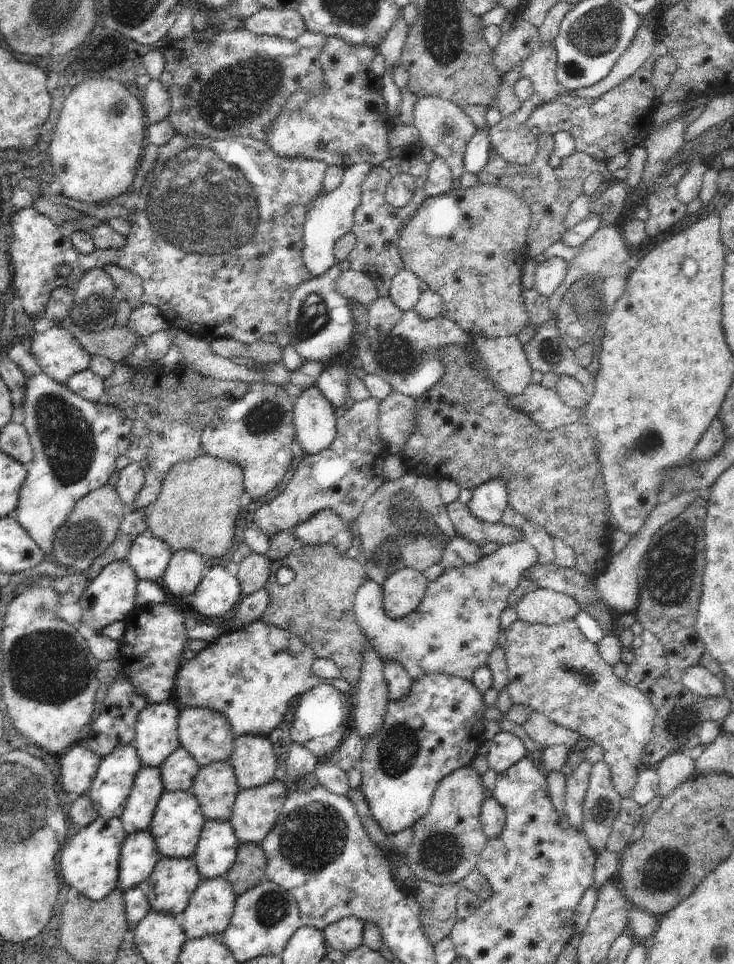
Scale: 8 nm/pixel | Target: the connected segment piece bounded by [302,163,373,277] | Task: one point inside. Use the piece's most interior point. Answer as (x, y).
(330, 217)

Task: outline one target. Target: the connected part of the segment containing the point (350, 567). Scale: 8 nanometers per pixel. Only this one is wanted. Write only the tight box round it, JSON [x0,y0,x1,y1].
[259,545,368,687]

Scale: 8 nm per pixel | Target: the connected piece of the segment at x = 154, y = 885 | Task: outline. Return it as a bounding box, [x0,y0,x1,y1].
[142,856,201,919]

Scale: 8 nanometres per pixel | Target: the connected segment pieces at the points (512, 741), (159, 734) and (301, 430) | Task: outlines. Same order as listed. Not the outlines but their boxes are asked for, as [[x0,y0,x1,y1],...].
[[488,732,526,773],[131,700,180,767],[294,384,337,455]]

